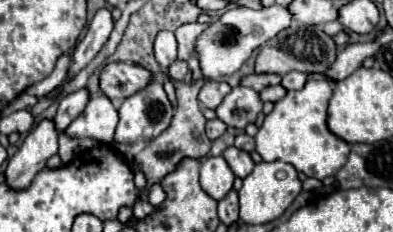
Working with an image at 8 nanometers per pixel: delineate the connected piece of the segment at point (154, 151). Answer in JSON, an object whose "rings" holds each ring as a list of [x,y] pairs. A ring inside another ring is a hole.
{"rings":[[[200,76],[196,82],[174,82],[172,80],[172,84],[176,88],[176,96],[178,96],[178,110],[172,118],[172,126],[168,126],[168,130],[164,130],[164,134],[160,134],[160,138],[154,138],[152,144],[142,154],[136,156],[136,162],[140,164],[142,172],[148,178],[148,186],[160,184],[164,180],[164,176],[172,174],[184,158],[202,160],[208,156],[210,140],[206,136],[206,118],[200,110],[200,102],[198,102],[198,92],[206,82],[208,80],[204,76]]]}

